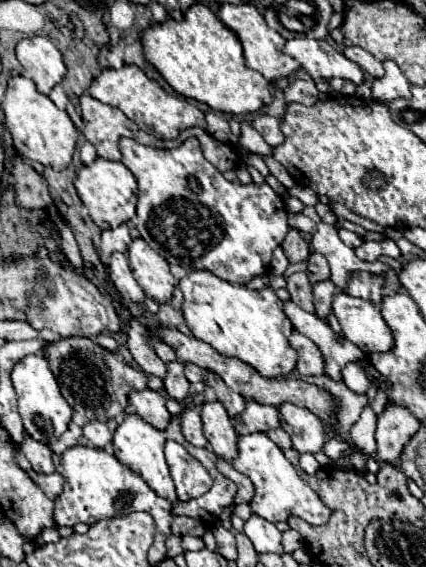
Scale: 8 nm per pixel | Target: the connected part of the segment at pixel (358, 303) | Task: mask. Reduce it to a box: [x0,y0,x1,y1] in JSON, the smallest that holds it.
[333,293,391,353]

